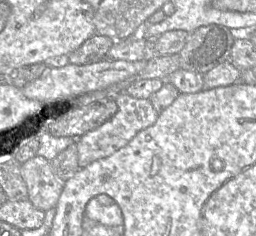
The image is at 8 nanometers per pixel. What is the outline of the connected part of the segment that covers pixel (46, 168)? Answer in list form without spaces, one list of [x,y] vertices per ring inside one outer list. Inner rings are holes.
[[[36,155],[21,165],[21,174],[36,208],[46,212],[56,207],[65,182],[57,177],[51,161]]]

